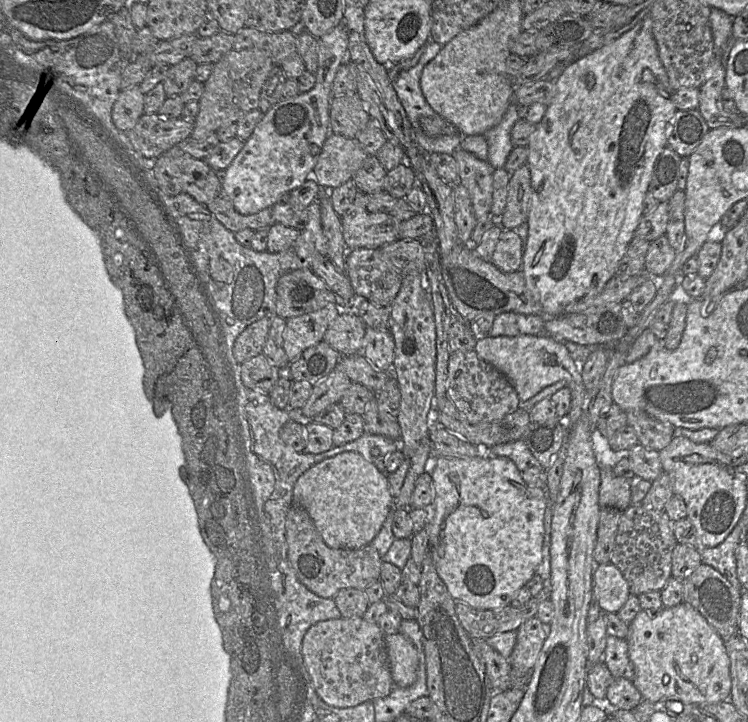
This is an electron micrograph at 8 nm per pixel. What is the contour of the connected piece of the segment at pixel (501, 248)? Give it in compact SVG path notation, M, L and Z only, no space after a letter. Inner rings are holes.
M504 230L496 245L491 262L503 272L512 273L521 270L523 246L514 230Z

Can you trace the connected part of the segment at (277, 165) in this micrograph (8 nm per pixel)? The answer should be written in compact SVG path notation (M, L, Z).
M341 21L318 39L318 68L314 87L273 105L244 142L228 168L221 173L222 195L244 215L270 209L300 187L308 178L330 132L329 108L332 83L339 66L348 61L348 36Z

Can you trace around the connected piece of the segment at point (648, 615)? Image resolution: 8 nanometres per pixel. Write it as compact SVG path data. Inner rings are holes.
M682 601L676 606L662 607L658 611L640 610L629 624L626 640L629 659L635 672L632 682L643 699L651 702L679 700L687 704L713 704L730 698L730 658L724 641L699 611L690 604Z

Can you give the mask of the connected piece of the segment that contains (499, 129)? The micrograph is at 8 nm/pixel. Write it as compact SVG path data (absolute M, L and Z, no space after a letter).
M511 102L502 120L484 133L488 146L487 161L494 169L504 168L507 157L512 151L511 130L519 119L517 104Z

